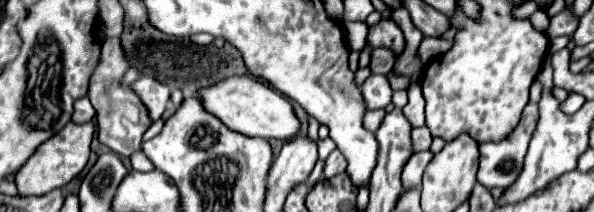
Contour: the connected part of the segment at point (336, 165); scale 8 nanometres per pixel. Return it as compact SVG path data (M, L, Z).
M333 150L329 154L329 158L325 160L325 172L323 174L325 174L325 178L333 178L333 176L345 172L345 166L347 166L347 162L343 160L343 154L339 150Z

